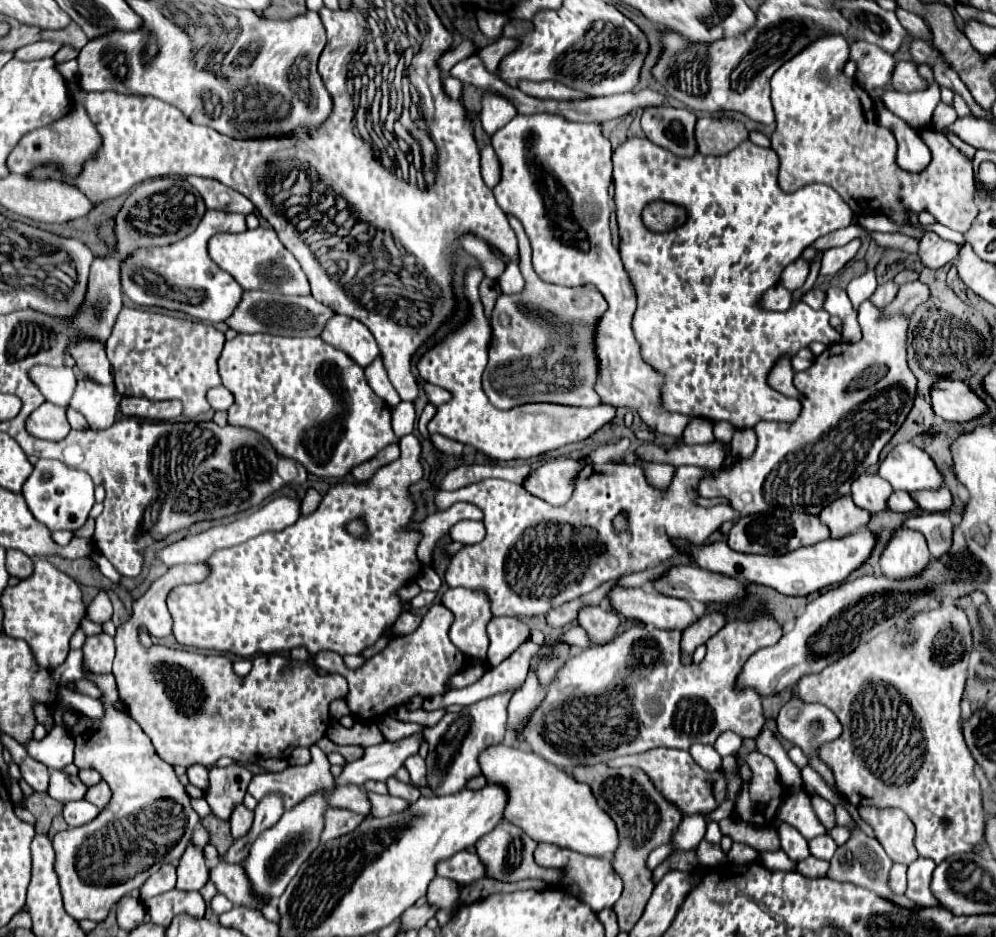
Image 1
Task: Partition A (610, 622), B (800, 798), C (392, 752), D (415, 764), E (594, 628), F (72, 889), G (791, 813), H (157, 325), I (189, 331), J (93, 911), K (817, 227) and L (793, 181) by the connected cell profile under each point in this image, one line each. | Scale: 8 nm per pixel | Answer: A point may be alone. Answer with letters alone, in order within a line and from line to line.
A E
B G
C
D
F J
H I
K
L

